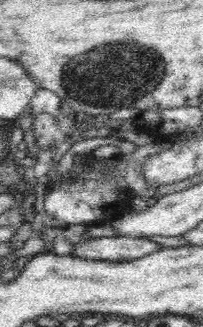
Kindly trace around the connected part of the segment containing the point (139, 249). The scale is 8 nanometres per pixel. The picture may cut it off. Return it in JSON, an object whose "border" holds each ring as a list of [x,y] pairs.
{"border":[[[116,236],[81,241],[70,255],[97,261],[126,262],[158,252],[160,248],[160,244],[148,238]]]}

